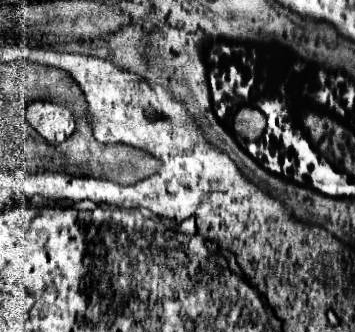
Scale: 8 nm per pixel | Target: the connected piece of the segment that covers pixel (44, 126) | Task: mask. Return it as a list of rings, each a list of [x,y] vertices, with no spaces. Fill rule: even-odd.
[[[46,99],[30,101],[26,105],[24,117],[26,121],[34,121],[36,133],[55,147],[66,142],[76,127],[76,117],[70,109]]]

